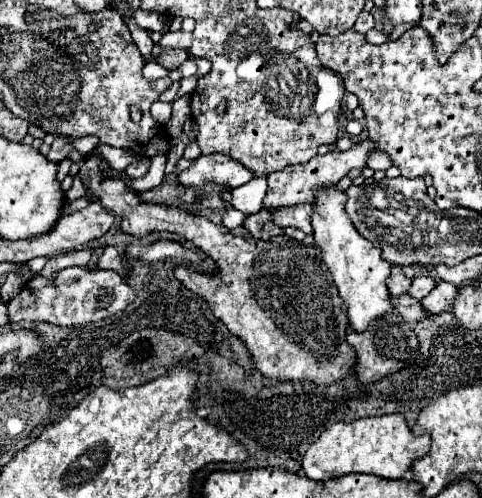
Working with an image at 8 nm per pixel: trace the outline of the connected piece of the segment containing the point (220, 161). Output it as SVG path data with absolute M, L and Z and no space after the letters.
M210 154L196 158L194 166L178 174L182 186L202 186L206 182L218 184L222 188L238 188L254 178L254 172L250 172L242 162L224 156L224 154Z

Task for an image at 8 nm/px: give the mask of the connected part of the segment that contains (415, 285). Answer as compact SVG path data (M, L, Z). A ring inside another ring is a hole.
M416 276L416 278L412 278L412 284L410 284L410 292L408 294L412 298L416 298L416 300L422 300L434 286L436 284L434 284L434 280L430 276Z

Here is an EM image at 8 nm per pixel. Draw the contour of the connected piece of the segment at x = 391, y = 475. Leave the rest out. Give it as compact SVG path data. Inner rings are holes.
M402 414L366 416L366 418L358 418L354 422L336 424L336 428L328 428L326 432L322 432L322 436L304 454L302 468L304 468L304 472L306 472L306 476L310 480L318 480L318 482L324 482L324 480L330 480L330 478L338 478L338 476L344 476L344 474L352 474L352 472L374 474L374 476L388 478L388 480L400 480L404 476L404 472L410 470L412 462L422 458L428 448L430 448L430 438L414 436Z

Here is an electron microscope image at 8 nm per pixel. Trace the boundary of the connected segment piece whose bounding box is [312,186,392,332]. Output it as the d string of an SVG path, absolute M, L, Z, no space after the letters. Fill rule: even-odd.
M328 186L326 190L316 190L314 200L314 214L312 214L312 228L314 228L314 242L322 250L322 258L328 270L334 276L338 292L348 306L350 326L356 332L366 330L370 320L382 316L386 310L392 308L390 292L386 290L386 278L392 272L392 264L388 264L380 256L380 248L360 236L356 226L352 224L350 216L344 210L346 194L336 190L336 186Z

